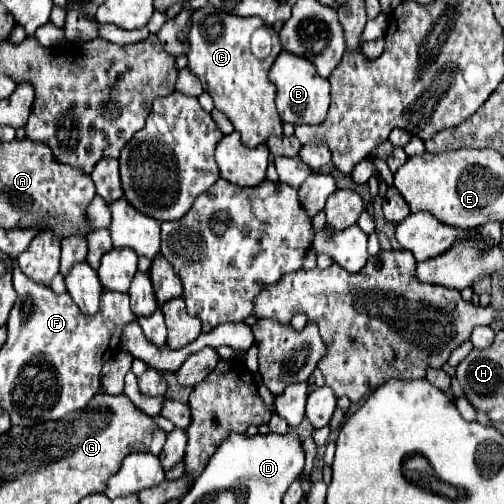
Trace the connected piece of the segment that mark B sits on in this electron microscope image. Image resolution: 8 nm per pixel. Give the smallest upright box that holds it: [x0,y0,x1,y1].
[269,52,329,124]

